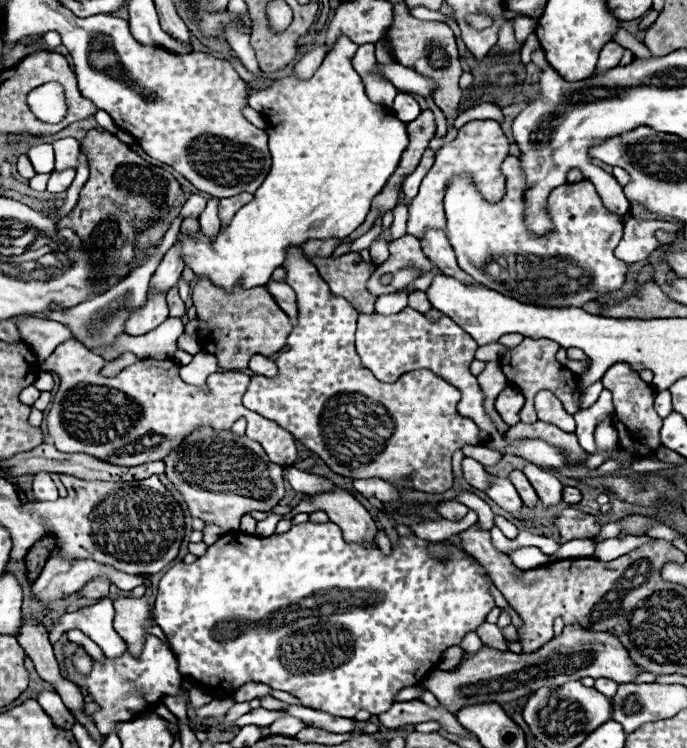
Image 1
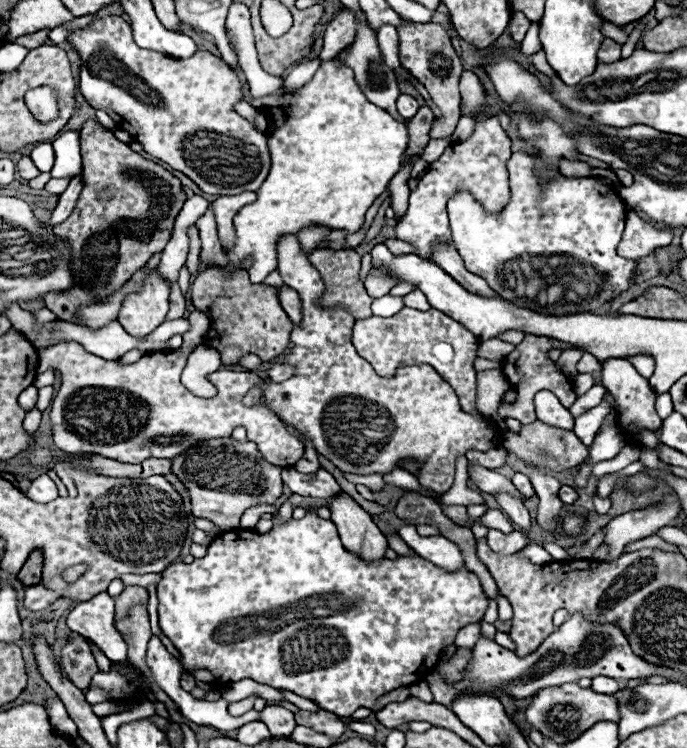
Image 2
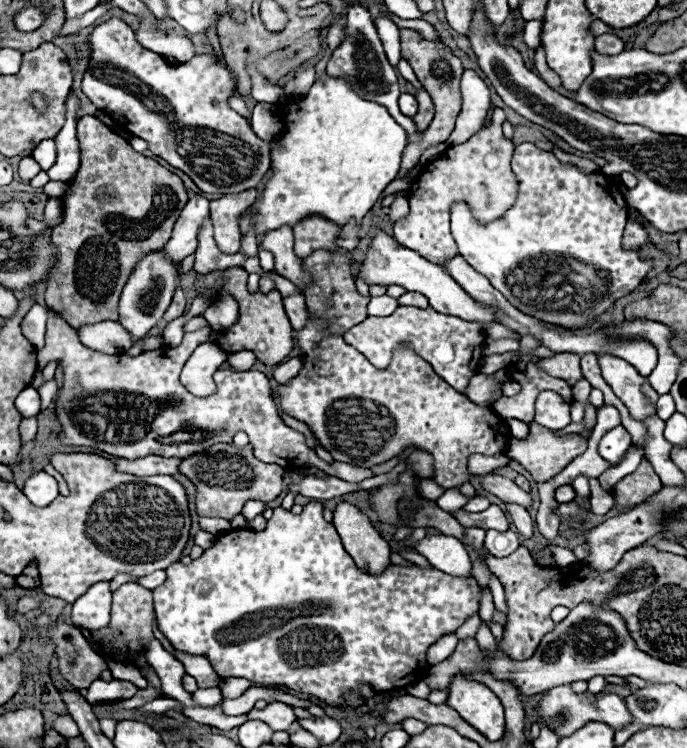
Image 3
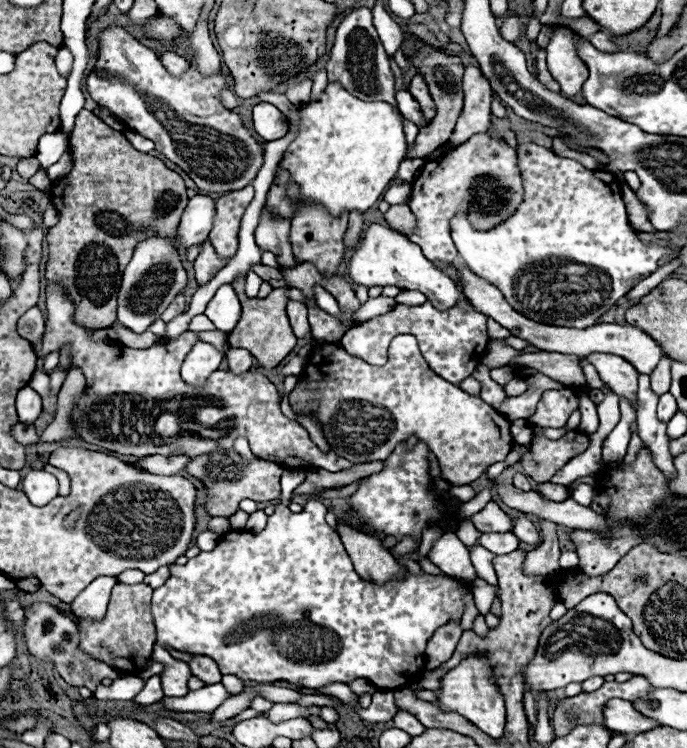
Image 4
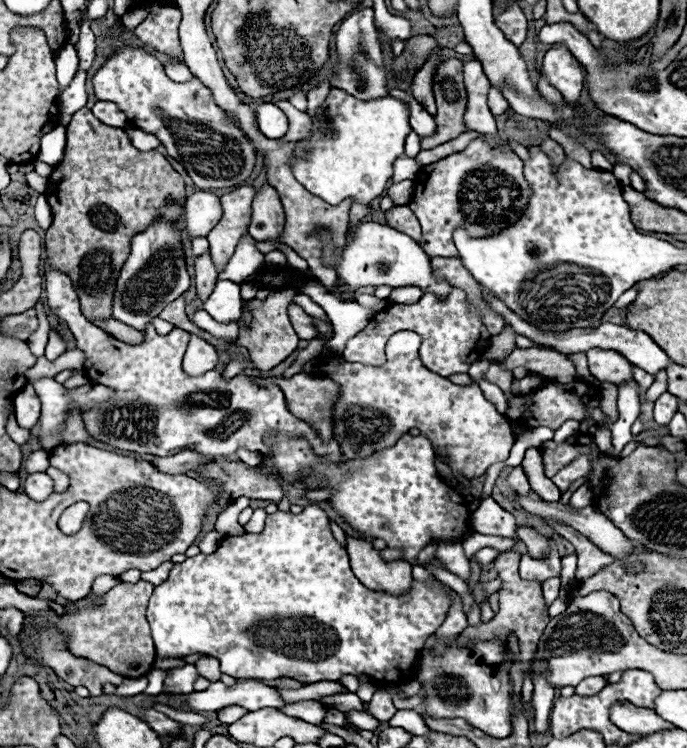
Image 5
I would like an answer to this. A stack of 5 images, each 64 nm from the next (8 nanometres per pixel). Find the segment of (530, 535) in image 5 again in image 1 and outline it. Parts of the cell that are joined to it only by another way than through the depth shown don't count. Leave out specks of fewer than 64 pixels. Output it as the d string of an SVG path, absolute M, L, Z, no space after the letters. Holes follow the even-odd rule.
M496 478L494 480L494 484L486 490L486 494L500 506L500 508L504 508L506 512L510 512L514 518L518 518L518 520L524 520L524 516L522 516L522 500L520 500L520 496L518 496L518 492L516 492L516 488L514 488L514 484L510 482L510 480L506 480L506 478Z

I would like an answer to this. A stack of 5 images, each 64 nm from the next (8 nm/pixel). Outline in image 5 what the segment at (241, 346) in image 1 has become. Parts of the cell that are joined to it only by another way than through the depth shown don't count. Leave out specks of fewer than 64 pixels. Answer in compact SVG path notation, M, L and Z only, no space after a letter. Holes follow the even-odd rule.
M288 288L288 290L282 290L282 292L270 292L264 302L250 300L250 308L252 308L250 332L246 332L244 324L240 322L240 334L238 334L236 344L248 348L250 360L254 362L254 366L258 370L272 370L274 366L284 362L298 348L300 338L296 336L296 332L292 328L292 322L288 318L288 306L292 304L294 296L296 296L296 290Z

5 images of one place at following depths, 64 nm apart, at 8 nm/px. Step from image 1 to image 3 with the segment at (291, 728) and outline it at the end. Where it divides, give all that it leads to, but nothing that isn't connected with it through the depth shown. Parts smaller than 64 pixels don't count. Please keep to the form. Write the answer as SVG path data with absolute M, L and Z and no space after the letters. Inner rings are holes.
M282 702L270 703L262 710L252 708L252 712L246 716L250 720L266 722L274 732L286 731L288 724L292 724L297 719L292 707Z

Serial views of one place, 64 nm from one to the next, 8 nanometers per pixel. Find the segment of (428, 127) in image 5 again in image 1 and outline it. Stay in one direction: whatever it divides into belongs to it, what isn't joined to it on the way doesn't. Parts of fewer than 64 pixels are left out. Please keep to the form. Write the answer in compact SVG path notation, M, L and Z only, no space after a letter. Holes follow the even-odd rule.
M402 92L396 96L396 100L394 100L394 116L398 116L398 120L410 122L410 120L414 120L418 116L418 112L420 112L420 106L412 96L402 94Z

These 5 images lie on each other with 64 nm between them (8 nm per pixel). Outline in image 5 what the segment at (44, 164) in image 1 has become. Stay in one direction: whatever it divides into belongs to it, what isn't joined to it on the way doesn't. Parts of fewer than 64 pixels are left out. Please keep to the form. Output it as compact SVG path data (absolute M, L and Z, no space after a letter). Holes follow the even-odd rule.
M56 126L52 132L48 132L46 136L42 136L40 142L40 152L38 152L38 160L46 162L46 164L58 164L58 160L62 158L64 152L64 144L66 144L66 136L64 136L66 128L64 126Z

